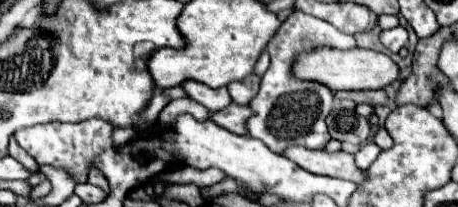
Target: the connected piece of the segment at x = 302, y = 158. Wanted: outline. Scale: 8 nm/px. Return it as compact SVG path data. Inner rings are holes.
M287 147L283 151L283 157L291 159L297 163L301 169L315 173L315 175L325 175L325 177L337 177L337 179L349 179L353 183L363 183L365 171L359 171L355 167L355 159L351 153L337 151L311 151L305 147Z

